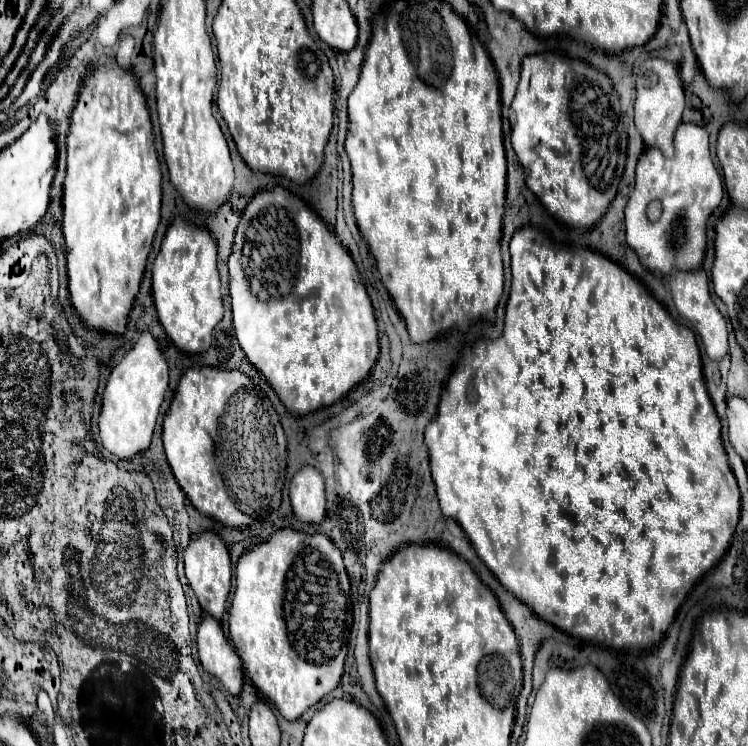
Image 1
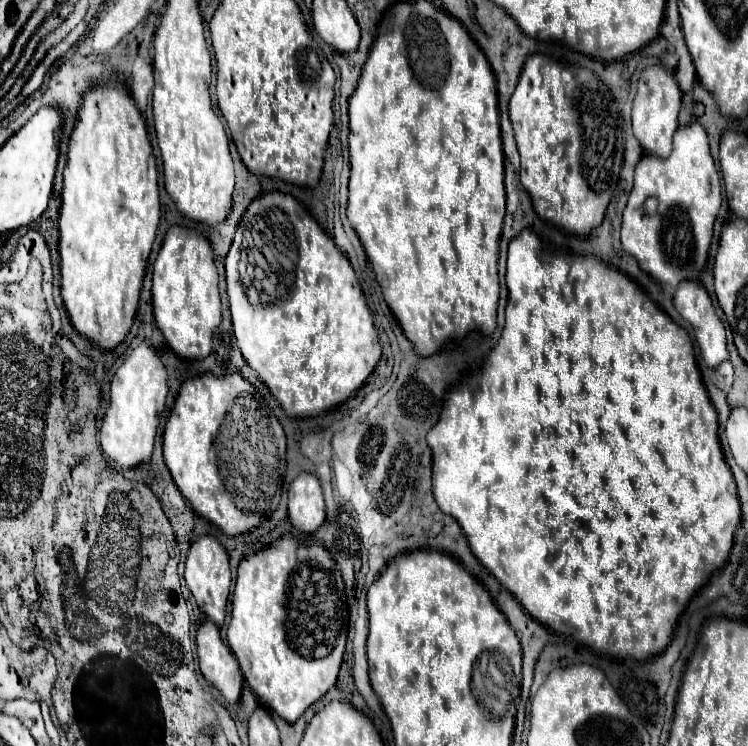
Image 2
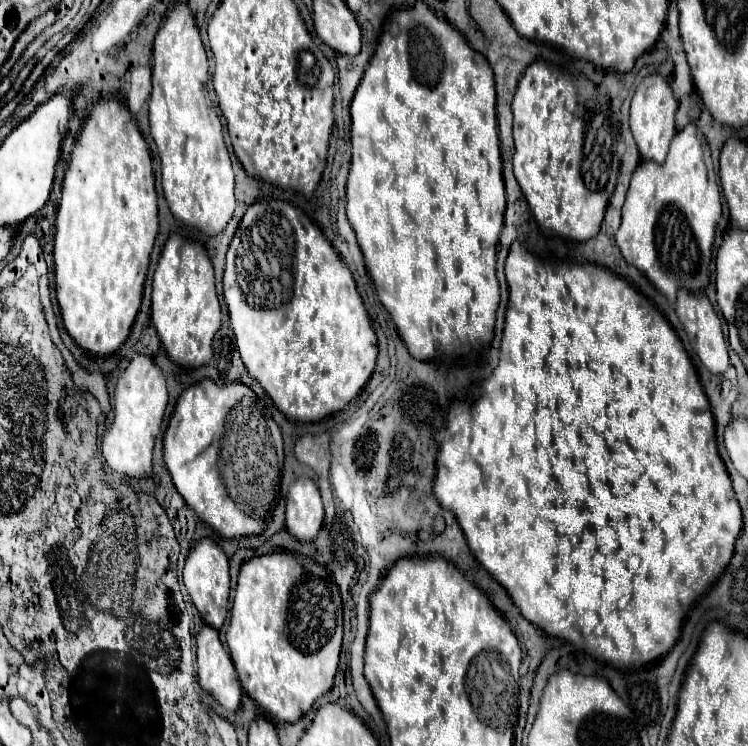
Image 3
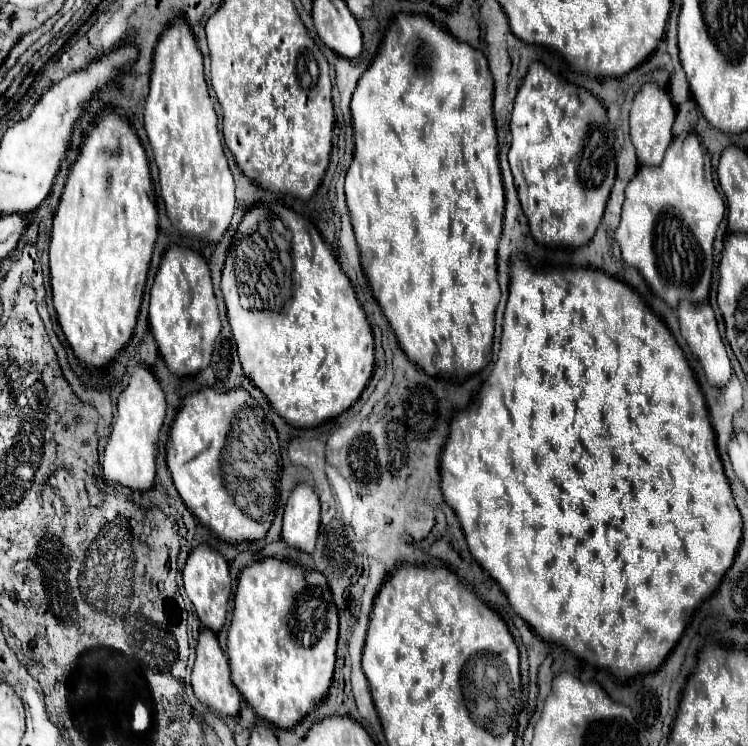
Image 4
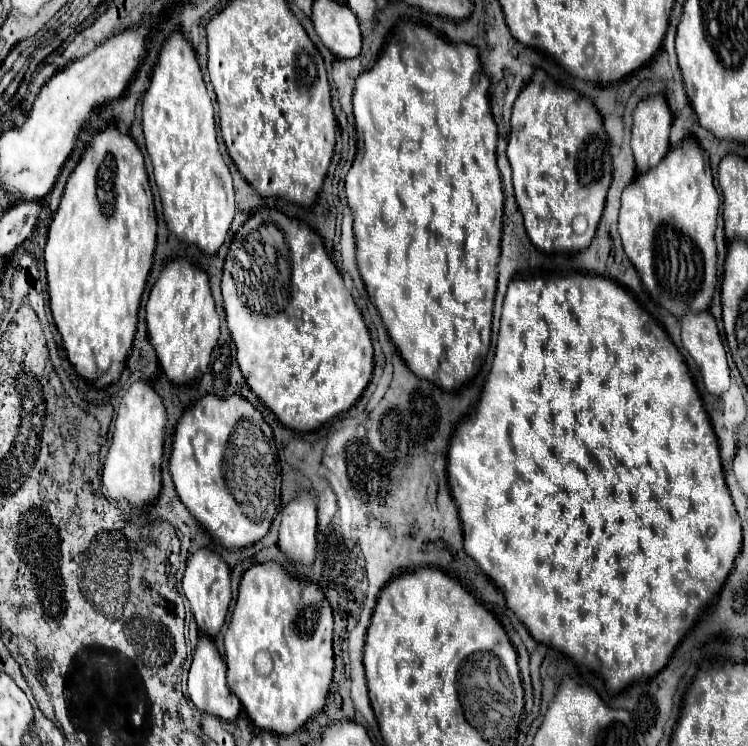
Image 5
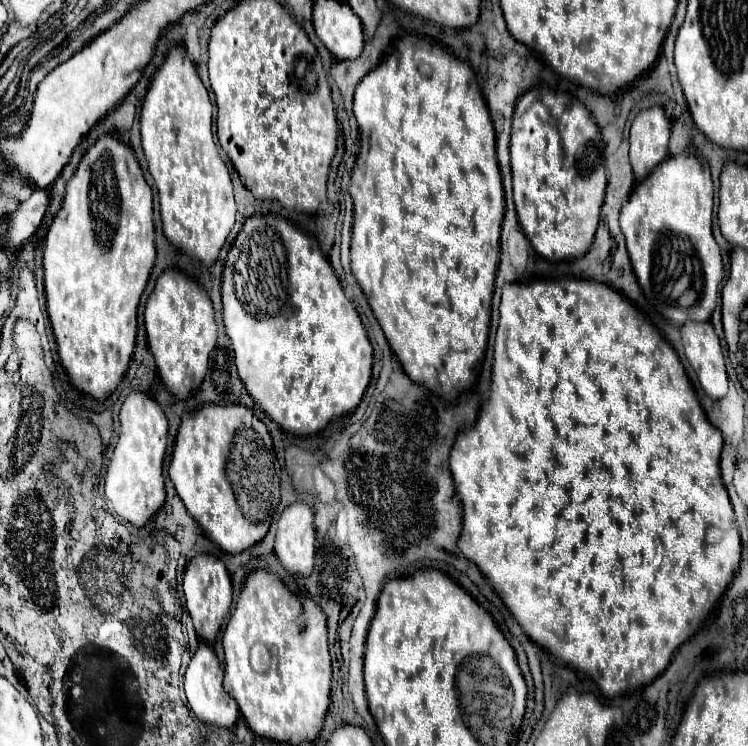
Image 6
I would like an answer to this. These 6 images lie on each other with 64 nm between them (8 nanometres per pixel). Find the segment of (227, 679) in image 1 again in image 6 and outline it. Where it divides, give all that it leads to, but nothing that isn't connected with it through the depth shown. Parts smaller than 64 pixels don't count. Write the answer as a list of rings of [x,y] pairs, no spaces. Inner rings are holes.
[[[200,642],[198,650],[194,652],[194,656],[188,664],[188,670],[184,674],[184,692],[186,692],[186,698],[188,698],[188,706],[200,722],[230,730],[230,728],[234,728],[240,712],[238,712],[238,704],[224,692],[222,678],[224,678],[224,670],[222,670],[214,650],[208,644]]]

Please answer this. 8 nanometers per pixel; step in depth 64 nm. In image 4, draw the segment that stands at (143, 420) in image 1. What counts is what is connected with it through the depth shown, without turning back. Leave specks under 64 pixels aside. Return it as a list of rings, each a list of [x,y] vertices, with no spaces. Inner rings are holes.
[[[140,366],[130,378],[130,384],[118,398],[116,422],[112,426],[112,434],[104,448],[102,472],[106,484],[122,486],[132,492],[148,492],[154,488],[156,478],[156,454],[158,454],[158,434],[166,416],[166,400],[164,392],[156,380],[156,376]]]

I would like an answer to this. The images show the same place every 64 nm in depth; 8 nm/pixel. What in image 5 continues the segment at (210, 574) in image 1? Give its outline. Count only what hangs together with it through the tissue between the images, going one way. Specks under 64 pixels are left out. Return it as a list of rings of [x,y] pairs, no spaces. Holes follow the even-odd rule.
[[[202,548],[202,550],[194,552],[188,558],[186,572],[184,572],[184,578],[182,578],[182,588],[184,588],[184,594],[190,602],[190,610],[194,614],[194,620],[198,624],[200,634],[214,638],[220,632],[220,628],[226,620],[230,600],[232,600],[232,594],[230,594],[230,568],[226,566],[226,562],[216,552]]]

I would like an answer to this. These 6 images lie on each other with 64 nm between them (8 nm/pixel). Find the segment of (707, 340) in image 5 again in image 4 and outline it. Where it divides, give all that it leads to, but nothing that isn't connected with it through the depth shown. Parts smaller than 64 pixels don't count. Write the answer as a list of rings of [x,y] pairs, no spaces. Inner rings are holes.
[[[706,302],[702,308],[678,308],[678,318],[682,336],[702,364],[708,384],[724,388],[732,376],[732,366],[710,304]]]

